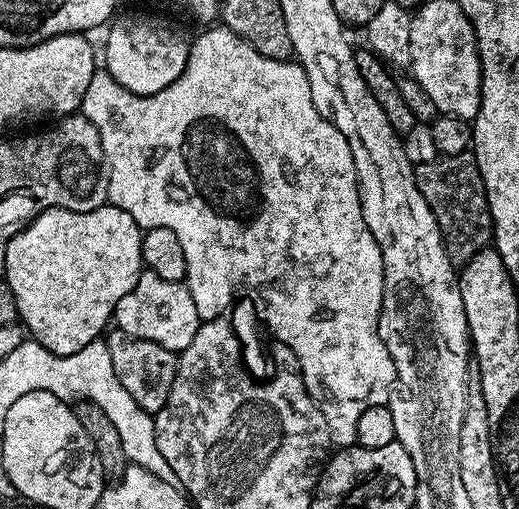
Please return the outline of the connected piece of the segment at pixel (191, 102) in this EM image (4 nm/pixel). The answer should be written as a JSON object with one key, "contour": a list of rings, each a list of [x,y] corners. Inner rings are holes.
{"contour":[[[215,27],[204,28],[207,30],[191,41],[187,66],[179,78],[153,95],[139,97],[131,93],[118,85],[106,71],[97,71],[93,79],[89,79],[89,91],[85,91],[83,96],[81,113],[91,120],[101,139],[106,165],[110,170],[107,200],[121,207],[121,211],[129,211],[140,229],[146,231],[153,227],[169,227],[169,231],[181,239],[186,263],[184,280],[196,304],[200,322],[218,320],[227,303],[238,300],[239,296],[246,296],[249,287],[257,287],[255,300],[261,305],[261,313],[271,316],[268,329],[289,342],[293,352],[299,353],[313,399],[319,405],[321,415],[325,415],[325,423],[329,423],[332,446],[354,446],[357,419],[361,419],[369,407],[386,405],[396,372],[386,343],[378,335],[379,312],[382,310],[383,256],[377,239],[373,239],[373,231],[369,231],[363,218],[363,205],[359,201],[359,174],[355,171],[353,151],[349,151],[345,135],[341,135],[335,124],[313,103],[309,79],[302,65],[294,60],[269,59],[226,27],[211,28]]]}

